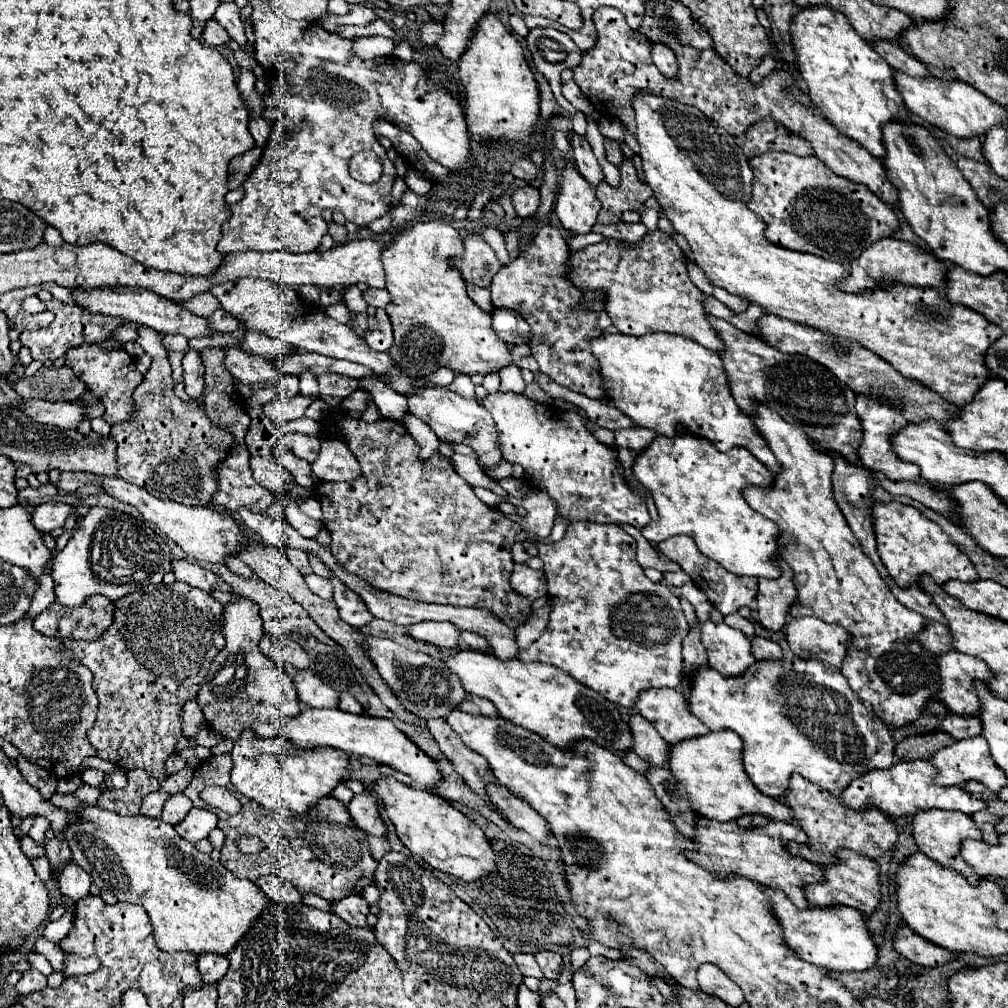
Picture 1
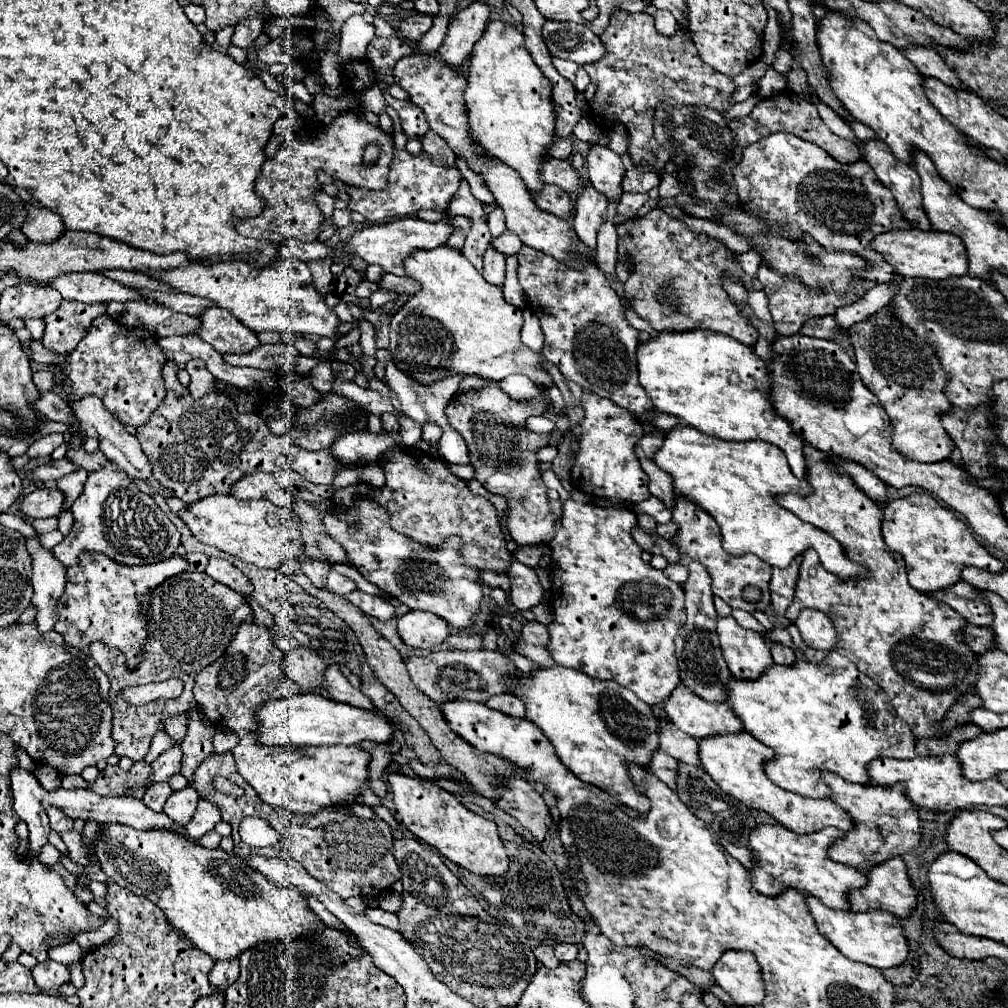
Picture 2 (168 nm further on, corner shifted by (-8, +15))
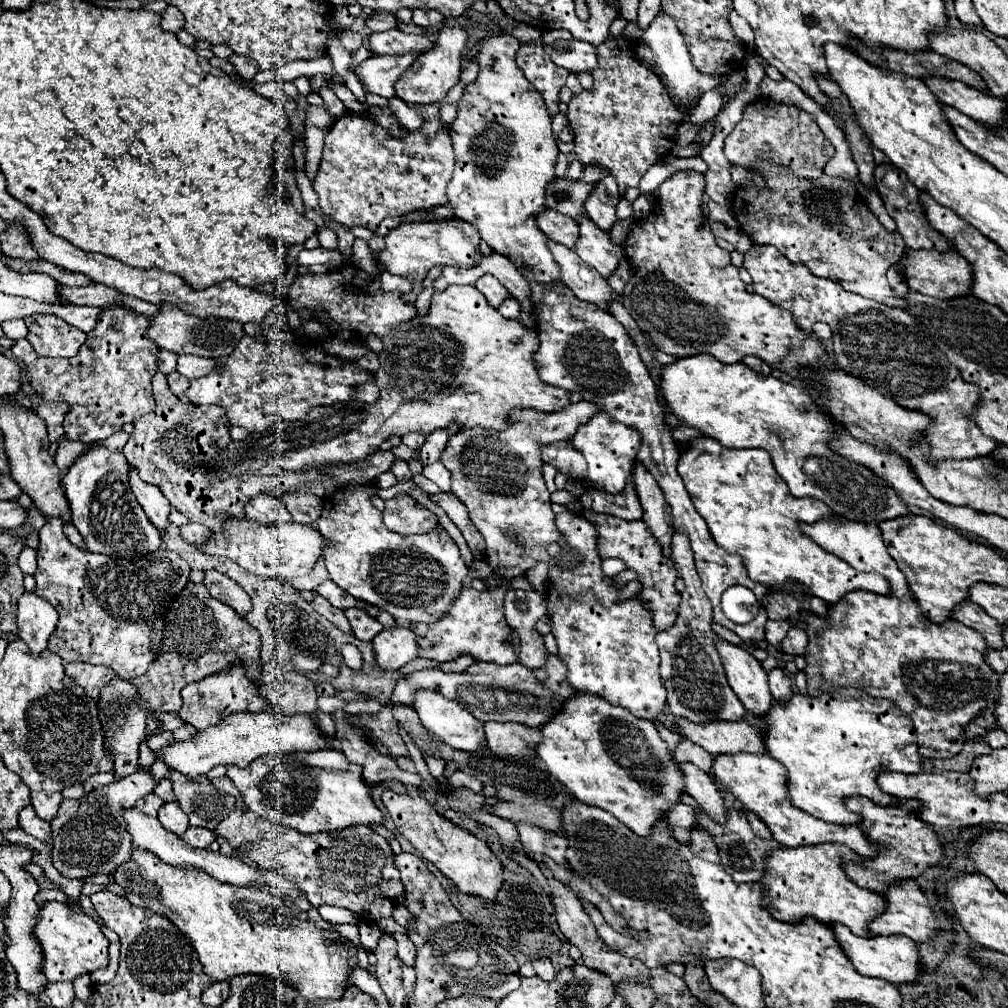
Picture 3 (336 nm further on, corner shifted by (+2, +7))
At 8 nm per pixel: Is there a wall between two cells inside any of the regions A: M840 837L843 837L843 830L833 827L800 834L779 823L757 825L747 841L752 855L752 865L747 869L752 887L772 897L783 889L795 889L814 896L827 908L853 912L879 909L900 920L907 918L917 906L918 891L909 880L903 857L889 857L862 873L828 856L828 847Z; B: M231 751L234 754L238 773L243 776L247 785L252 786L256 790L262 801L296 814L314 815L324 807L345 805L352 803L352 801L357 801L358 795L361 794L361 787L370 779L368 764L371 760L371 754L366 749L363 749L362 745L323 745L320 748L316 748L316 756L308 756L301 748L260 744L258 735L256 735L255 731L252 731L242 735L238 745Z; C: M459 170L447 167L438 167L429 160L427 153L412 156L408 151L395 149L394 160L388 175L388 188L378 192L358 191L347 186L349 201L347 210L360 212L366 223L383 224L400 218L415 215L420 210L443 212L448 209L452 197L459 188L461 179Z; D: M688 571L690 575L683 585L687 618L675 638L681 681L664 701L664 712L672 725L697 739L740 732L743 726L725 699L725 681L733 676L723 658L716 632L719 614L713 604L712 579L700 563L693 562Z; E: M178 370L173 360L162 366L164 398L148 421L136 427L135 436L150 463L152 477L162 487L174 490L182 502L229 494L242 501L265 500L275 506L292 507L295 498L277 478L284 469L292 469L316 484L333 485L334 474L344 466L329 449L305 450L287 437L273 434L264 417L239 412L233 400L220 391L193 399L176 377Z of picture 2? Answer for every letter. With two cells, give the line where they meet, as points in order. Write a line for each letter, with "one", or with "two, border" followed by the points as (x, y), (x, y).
A: two, border (865, 873), (865, 881), (859, 887), (849, 888), (845, 892), (845, 898), (851, 910)
B: one
C: one
D: two, border (680, 681), (707, 701), (725, 702)
E: two, border (276, 475), (269, 471), (261, 470), (248, 472), (231, 485), (230, 494)

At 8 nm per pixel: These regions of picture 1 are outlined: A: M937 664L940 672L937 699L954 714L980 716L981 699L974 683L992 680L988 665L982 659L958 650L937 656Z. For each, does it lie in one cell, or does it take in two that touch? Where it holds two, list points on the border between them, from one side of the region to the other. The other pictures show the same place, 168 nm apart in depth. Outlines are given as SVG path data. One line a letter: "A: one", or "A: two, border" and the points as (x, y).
A: one

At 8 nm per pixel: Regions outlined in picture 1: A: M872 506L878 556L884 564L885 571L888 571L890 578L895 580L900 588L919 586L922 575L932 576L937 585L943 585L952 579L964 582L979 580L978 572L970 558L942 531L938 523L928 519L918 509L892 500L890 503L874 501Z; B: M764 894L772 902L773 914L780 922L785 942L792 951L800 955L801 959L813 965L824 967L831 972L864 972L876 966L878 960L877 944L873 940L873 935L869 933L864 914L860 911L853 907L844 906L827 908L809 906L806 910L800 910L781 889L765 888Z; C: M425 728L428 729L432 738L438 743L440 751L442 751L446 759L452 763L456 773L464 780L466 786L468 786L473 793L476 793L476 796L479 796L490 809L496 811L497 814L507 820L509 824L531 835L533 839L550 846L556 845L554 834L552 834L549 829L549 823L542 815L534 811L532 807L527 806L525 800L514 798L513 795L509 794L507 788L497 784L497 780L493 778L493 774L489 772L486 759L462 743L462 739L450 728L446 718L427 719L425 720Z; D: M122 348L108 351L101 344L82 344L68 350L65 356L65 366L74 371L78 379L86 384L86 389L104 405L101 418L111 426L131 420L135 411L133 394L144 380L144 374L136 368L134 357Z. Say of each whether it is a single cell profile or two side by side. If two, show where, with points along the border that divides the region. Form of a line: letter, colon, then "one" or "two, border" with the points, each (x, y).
A: one
B: one
C: two, border (496, 784), (490, 783), (486, 787), (487, 797), (507, 819)
D: one

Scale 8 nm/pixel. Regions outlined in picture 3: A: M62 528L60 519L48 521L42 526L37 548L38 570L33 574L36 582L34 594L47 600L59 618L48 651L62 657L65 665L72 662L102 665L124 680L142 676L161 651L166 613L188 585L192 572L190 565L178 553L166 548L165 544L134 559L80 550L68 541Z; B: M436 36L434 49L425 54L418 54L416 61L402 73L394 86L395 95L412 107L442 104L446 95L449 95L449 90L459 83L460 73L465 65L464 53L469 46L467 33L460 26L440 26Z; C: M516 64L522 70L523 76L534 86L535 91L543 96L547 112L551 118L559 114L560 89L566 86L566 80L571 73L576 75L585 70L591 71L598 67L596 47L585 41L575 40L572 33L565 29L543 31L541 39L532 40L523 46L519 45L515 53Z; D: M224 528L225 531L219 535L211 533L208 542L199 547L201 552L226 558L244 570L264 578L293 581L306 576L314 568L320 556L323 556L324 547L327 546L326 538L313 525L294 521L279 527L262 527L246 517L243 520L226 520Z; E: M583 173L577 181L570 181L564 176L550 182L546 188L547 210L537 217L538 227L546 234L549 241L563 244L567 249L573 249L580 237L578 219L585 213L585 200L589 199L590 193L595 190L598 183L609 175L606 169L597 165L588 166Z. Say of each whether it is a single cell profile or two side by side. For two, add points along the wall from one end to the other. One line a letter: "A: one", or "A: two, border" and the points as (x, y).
A: one
B: one
C: two, border (542, 39), (543, 49), (549, 57), (558, 66), (564, 67), (571, 72)
D: one
E: two, border (547, 209), (553, 209), (570, 218), (577, 219)

